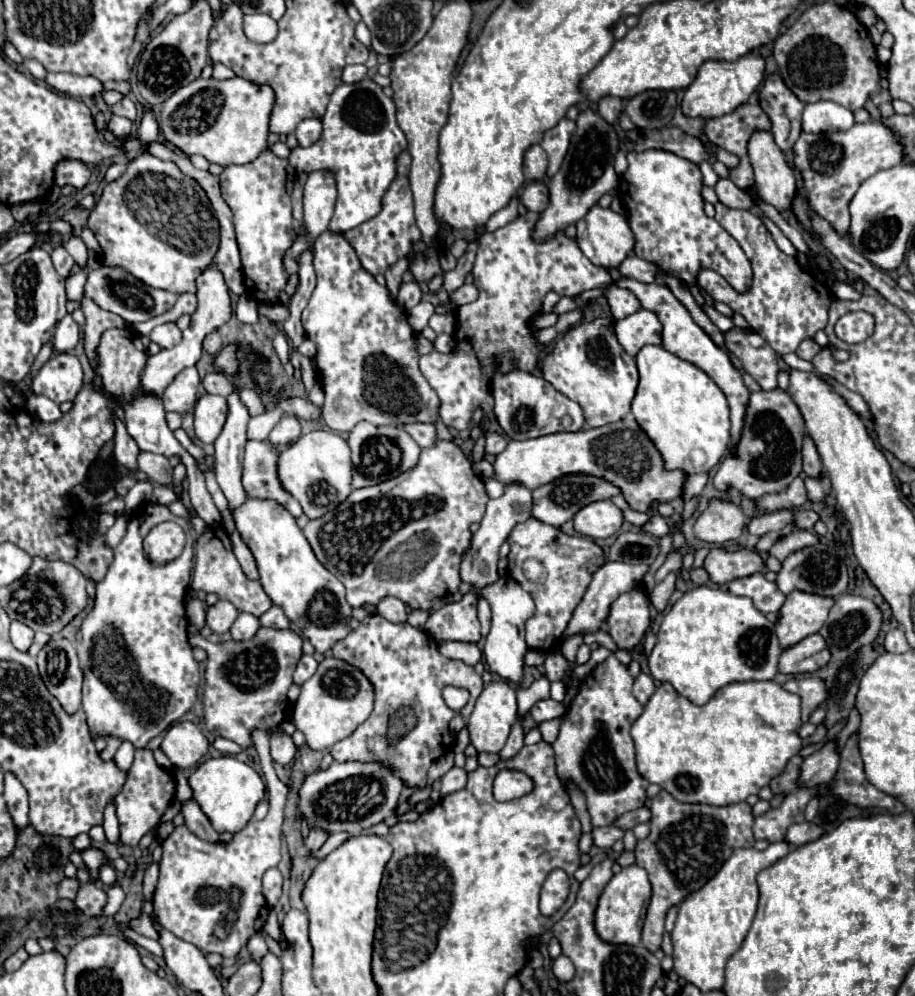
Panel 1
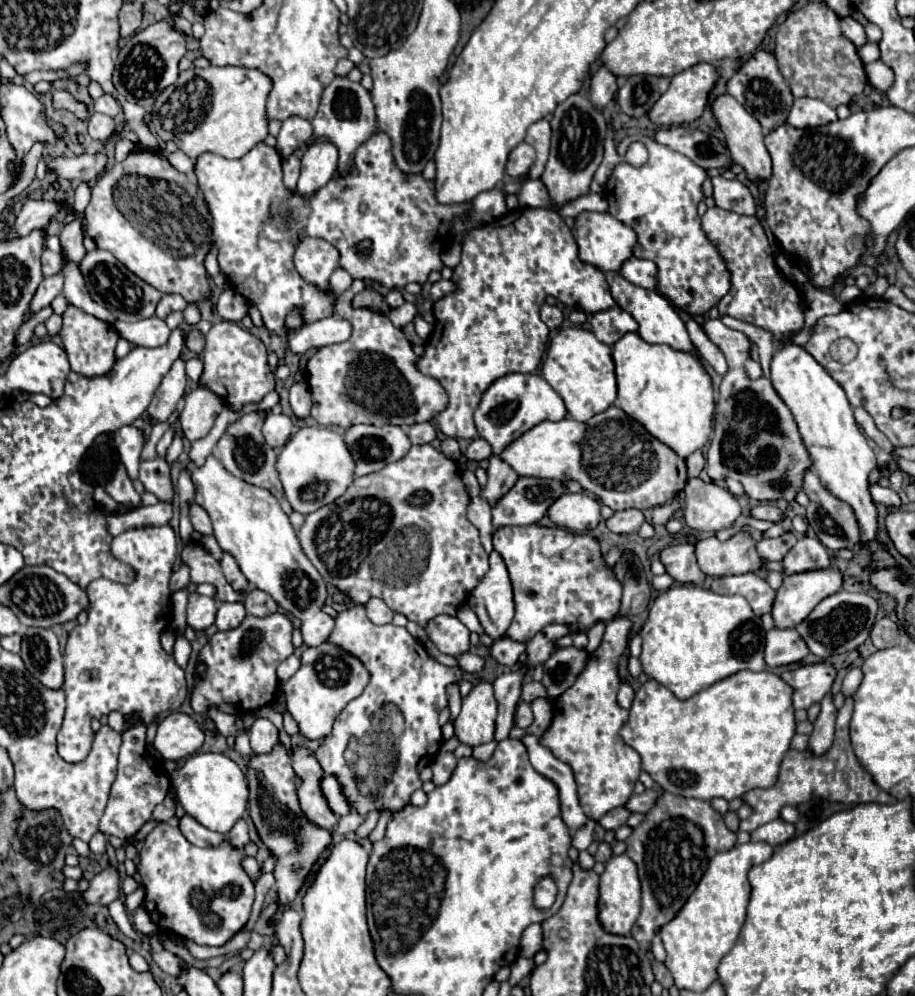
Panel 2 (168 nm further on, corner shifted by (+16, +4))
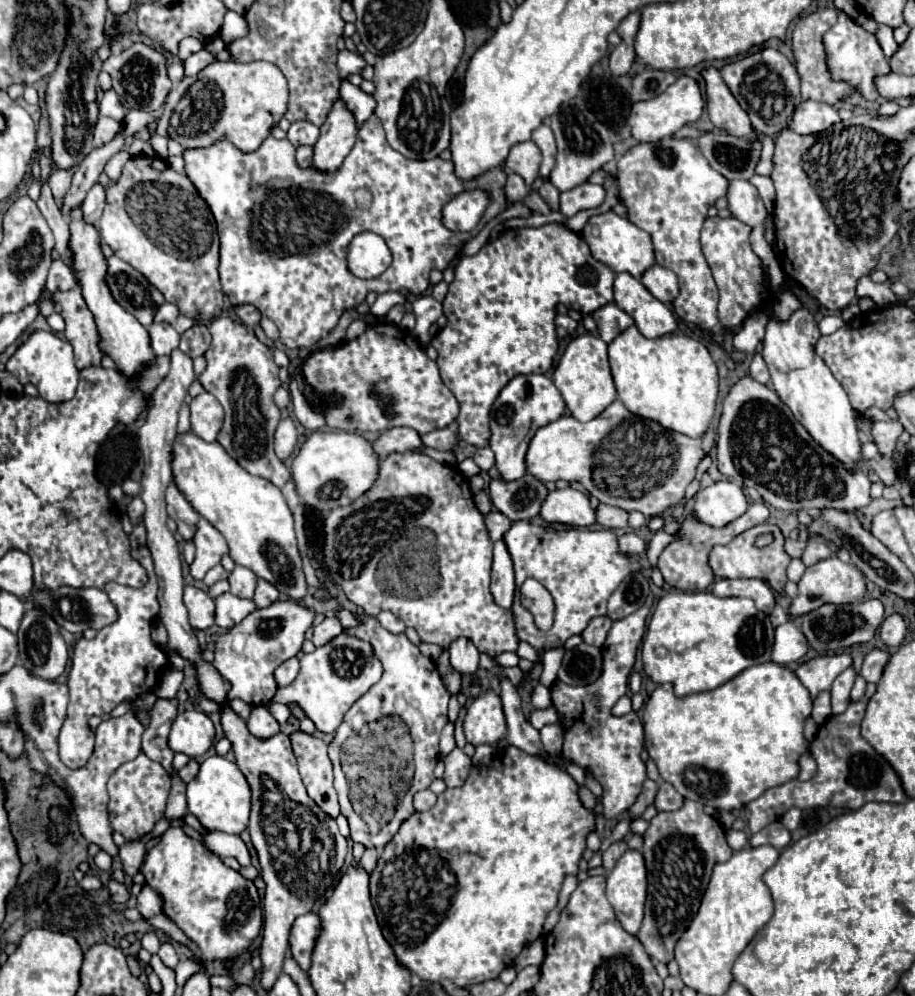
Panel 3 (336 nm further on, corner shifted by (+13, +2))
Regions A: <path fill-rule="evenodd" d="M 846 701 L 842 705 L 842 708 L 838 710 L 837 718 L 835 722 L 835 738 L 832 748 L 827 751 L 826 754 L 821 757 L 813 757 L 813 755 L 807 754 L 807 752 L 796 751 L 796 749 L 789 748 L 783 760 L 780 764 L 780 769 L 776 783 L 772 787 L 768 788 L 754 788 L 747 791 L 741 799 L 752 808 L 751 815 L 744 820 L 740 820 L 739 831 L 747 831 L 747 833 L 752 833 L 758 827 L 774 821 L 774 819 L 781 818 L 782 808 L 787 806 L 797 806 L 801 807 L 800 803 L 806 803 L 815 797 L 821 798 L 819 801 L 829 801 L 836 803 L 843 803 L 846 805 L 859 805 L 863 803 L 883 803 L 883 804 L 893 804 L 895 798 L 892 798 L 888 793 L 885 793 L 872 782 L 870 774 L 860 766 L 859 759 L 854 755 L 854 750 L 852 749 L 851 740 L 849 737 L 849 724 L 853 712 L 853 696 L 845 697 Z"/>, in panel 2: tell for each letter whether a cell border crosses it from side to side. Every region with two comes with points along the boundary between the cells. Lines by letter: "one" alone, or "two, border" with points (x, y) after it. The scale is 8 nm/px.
A: one

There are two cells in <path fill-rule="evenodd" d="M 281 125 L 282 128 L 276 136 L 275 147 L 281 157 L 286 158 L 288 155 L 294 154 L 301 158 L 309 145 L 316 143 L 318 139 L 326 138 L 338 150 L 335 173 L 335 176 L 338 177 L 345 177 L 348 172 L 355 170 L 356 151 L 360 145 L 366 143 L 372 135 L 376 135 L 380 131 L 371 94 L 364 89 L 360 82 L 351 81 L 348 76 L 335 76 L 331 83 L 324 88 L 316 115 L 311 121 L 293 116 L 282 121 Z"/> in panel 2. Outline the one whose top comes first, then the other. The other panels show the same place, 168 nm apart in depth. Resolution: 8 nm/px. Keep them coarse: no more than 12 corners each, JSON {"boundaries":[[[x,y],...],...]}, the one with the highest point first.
{"boundaries":[[[348,76],[324,88],[312,138],[338,150],[335,176],[355,170],[360,145],[380,131],[371,94]],[[288,117],[276,136],[281,157],[312,138],[311,121]]]}

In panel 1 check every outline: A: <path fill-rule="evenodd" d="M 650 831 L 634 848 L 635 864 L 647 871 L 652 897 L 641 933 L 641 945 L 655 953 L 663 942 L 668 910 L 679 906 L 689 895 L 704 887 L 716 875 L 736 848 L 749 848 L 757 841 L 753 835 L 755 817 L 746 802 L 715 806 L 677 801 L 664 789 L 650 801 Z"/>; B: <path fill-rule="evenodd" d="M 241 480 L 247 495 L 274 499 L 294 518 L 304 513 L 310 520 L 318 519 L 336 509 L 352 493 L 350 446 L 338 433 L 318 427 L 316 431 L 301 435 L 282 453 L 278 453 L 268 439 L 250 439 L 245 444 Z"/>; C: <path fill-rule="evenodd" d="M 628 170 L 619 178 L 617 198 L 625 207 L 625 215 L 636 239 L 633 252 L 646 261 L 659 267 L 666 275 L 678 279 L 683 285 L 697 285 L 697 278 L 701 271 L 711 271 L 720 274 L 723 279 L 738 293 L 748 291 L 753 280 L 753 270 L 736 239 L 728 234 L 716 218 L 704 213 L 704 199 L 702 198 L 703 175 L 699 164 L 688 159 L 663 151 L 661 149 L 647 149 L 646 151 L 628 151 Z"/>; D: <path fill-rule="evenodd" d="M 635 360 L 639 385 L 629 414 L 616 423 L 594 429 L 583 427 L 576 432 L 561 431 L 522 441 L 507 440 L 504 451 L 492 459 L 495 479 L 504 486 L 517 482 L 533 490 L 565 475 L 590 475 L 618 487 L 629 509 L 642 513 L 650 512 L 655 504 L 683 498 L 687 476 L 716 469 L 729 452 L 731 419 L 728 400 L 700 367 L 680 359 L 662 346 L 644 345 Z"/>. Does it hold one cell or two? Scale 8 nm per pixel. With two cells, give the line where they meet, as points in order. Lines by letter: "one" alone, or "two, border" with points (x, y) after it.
A: one
B: two, border (279, 453), (276, 463), (279, 480), (297, 500), (303, 512)
C: one
D: two, border (630, 412), (662, 456), (664, 464), (671, 469), (679, 468), (687, 475)

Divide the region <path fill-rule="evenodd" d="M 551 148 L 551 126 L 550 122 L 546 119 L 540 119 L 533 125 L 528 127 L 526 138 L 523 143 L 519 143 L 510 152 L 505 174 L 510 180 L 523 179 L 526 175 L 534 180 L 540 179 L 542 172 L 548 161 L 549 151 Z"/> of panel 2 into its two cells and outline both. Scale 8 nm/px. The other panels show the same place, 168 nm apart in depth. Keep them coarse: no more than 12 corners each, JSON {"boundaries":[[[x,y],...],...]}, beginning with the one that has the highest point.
{"boundaries":[[[540,119],[528,127],[524,142],[536,150],[527,175],[540,179],[551,148],[551,126]],[[519,143],[510,152],[505,174],[523,179],[534,164],[536,150]]]}

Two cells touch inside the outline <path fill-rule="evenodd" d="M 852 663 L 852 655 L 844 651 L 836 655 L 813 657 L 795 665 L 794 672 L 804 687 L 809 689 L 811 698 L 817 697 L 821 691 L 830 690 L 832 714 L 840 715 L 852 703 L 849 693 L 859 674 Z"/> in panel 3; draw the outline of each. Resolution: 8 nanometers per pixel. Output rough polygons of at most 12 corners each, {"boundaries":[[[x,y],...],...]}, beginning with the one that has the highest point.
{"boundaries":[[[847,651],[813,657],[794,672],[811,698],[852,666]],[[849,666],[830,687],[833,715],[852,703],[849,693],[859,673]]]}

